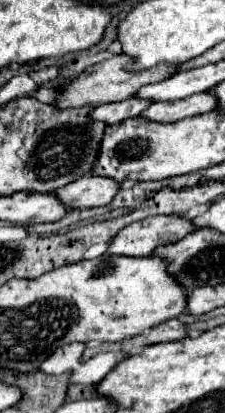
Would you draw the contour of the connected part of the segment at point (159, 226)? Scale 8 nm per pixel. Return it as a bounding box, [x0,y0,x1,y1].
[109,215,193,257]

